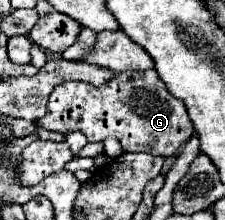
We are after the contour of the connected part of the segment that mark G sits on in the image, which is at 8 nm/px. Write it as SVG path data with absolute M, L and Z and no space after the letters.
M154 69L114 73L114 77L100 87L86 81L64 81L50 93L46 115L38 125L62 135L82 131L88 141L116 137L124 151L140 151L160 157L174 155L194 133L184 103L164 87Z

